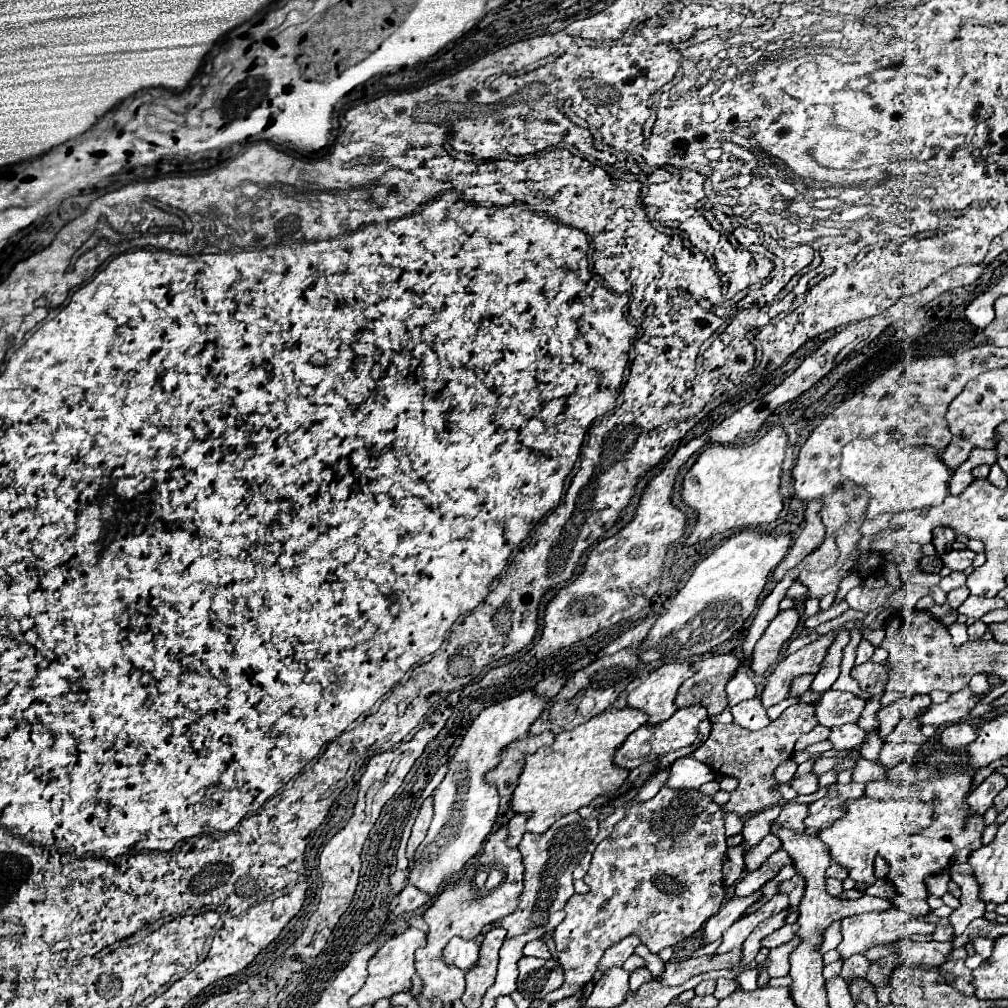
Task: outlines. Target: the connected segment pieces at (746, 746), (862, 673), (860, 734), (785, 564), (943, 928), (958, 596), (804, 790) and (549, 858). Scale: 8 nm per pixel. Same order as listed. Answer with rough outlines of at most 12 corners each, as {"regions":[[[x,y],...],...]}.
{"regions":[[[788,707],[758,731],[712,725],[694,751],[718,775],[740,779],[726,811],[744,819],[782,799],[772,775],[814,707]],[[866,663],[852,667],[850,675],[862,691],[884,693],[890,665]],[[848,723],[832,727],[834,749],[852,749],[864,741],[864,731]],[[810,501],[806,525],[774,571],[780,581],[826,537],[818,513],[822,501]],[[950,919],[936,921],[934,941],[950,941],[954,927]],[[968,587],[950,591],[948,603],[952,609],[966,601],[970,595]],[[818,775],[796,777],[790,787],[800,795],[818,791]],[[578,813],[526,833],[520,907],[508,939],[542,925],[574,895],[572,871],[598,833]]]}

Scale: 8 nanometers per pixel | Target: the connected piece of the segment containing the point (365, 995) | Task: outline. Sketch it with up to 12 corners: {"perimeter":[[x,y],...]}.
{"perimeter":[[414,927],[388,939],[370,959],[352,1007],[410,989],[414,951],[426,935]]}

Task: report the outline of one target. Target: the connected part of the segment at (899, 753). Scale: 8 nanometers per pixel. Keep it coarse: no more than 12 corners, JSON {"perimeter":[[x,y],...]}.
{"perimeter":[[884,743],[880,763],[894,767],[910,763],[918,751],[914,743]]}

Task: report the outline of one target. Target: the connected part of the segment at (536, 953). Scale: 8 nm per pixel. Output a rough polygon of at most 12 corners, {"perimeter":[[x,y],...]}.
{"perimeter":[[542,939],[524,947],[526,955],[552,957]]}

